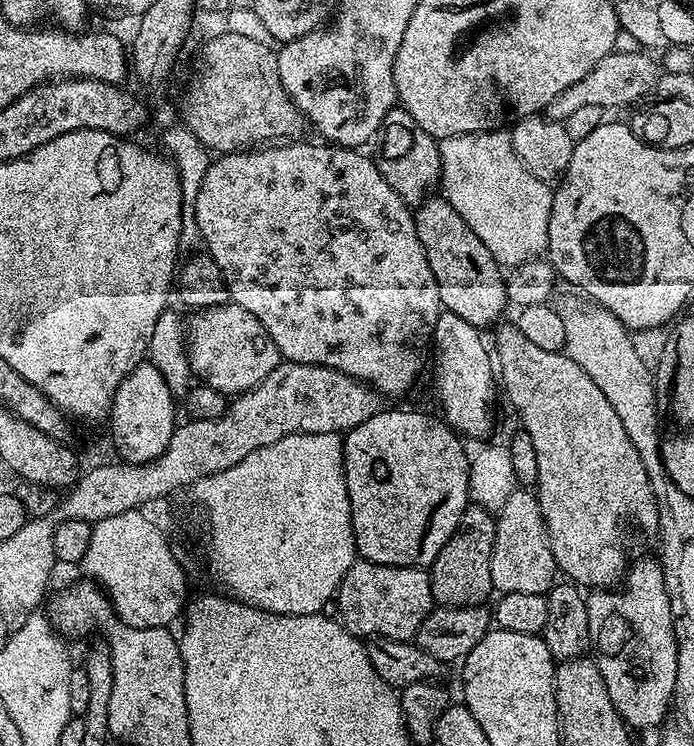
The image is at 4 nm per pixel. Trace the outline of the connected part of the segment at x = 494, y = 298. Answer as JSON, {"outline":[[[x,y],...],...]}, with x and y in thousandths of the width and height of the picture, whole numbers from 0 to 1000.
{"outline":[[[618,261],[598,280],[597,288],[602,324],[608,324],[614,351],[620,351],[620,362],[625,366],[625,378],[631,378],[635,414],[651,418],[683,440],[707,441],[722,428],[719,424],[725,421],[726,413],[733,412],[723,355],[712,346],[712,340],[706,340],[706,335],[700,335],[695,319],[689,319],[689,314],[671,303],[666,287],[654,282],[650,271],[638,261],[628,261]]]}

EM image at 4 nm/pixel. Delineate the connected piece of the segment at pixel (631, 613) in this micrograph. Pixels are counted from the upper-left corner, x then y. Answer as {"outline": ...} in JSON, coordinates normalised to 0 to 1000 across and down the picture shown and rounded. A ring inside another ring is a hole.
{"outline":[[[945,748],[915,756],[916,752],[903,763],[902,776],[892,791],[859,791],[846,800],[857,887],[873,914],[873,925],[879,925],[879,941],[885,941],[890,957],[911,979],[945,976],[955,968],[963,948],[967,944],[970,948],[977,909],[974,846],[968,838],[965,802],[957,784],[957,763]]]}

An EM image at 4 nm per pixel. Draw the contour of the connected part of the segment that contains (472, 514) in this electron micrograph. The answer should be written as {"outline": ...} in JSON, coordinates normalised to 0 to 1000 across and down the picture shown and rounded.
{"outline":[[[676,674],[666,689],[654,716],[637,732],[631,748],[620,759],[622,803],[643,815],[689,815],[702,811],[703,798],[710,798],[706,753],[715,720],[715,692],[695,678]]]}

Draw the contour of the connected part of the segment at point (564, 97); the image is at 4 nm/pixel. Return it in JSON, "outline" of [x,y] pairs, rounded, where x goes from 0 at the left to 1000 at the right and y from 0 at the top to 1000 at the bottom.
{"outline":[[[883,67],[873,78],[867,78],[867,83],[862,83],[862,88],[856,88],[856,94],[850,94],[850,99],[844,99],[844,105],[839,105],[839,110],[827,110],[827,115],[810,121],[810,126],[804,126],[798,137],[793,137],[793,142],[787,146],[788,160],[810,164],[839,142],[862,142],[880,147],[880,145],[899,145],[903,139],[925,133],[934,122],[938,125],[944,119],[945,109],[954,101],[952,87],[947,82],[945,87],[932,74],[938,75],[928,67],[914,71],[893,71]]]}

